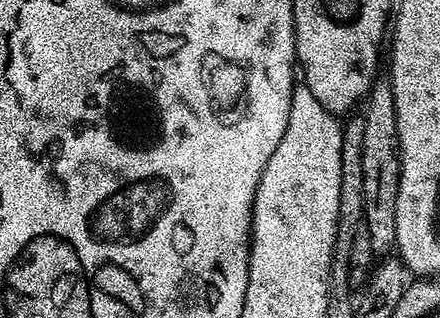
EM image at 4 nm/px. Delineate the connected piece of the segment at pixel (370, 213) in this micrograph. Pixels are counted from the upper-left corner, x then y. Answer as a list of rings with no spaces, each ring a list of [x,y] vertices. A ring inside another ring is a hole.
[[[377,79],[365,98],[367,110],[361,113],[364,121],[364,138],[361,148],[361,168],[364,180],[363,225],[369,231],[369,243],[373,243],[376,258],[382,259],[395,249],[397,229],[397,187],[399,186],[399,136],[397,135],[397,111],[391,90],[391,82]]]

